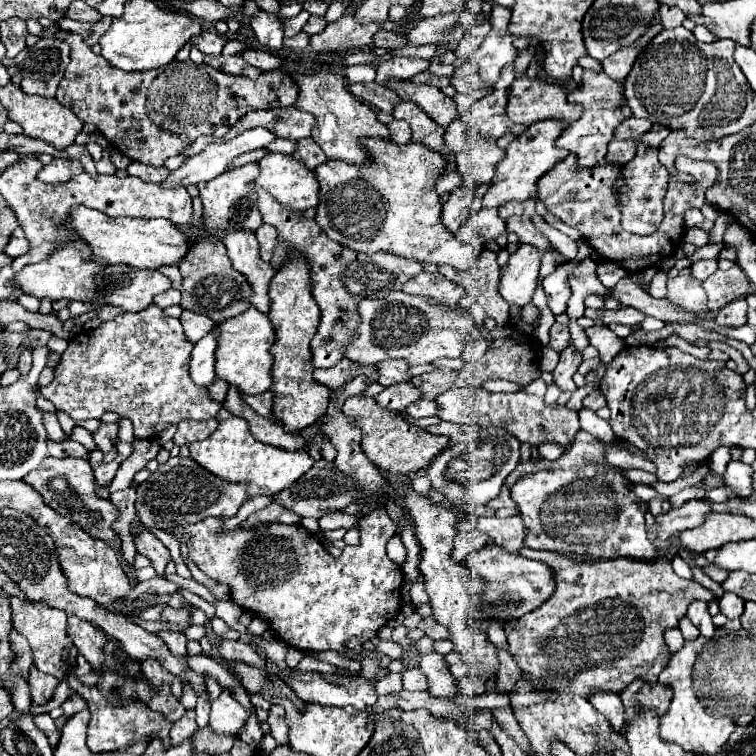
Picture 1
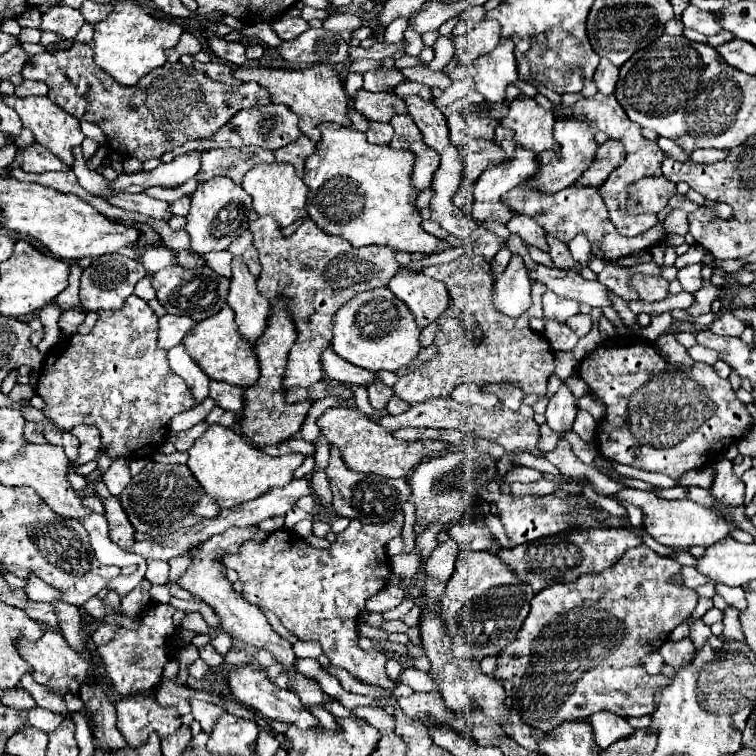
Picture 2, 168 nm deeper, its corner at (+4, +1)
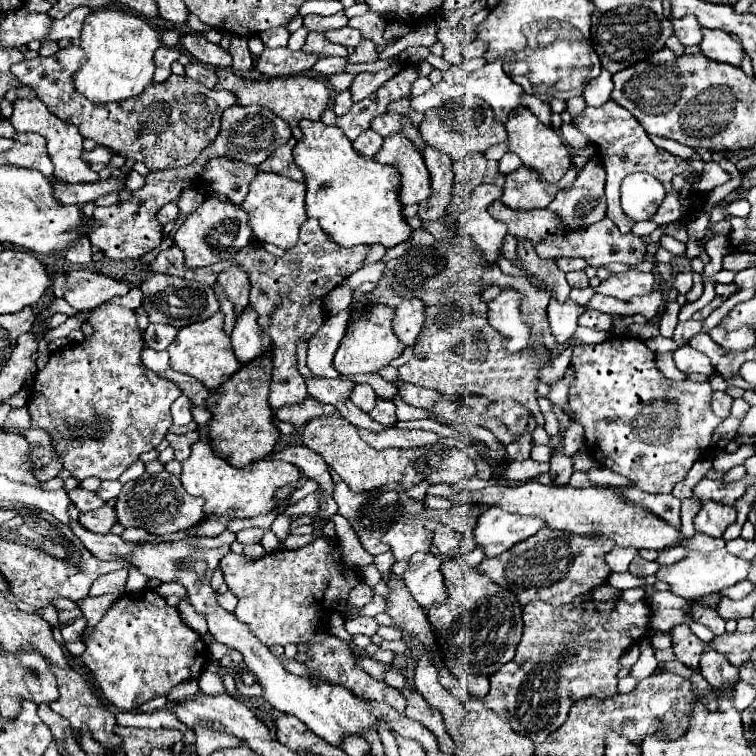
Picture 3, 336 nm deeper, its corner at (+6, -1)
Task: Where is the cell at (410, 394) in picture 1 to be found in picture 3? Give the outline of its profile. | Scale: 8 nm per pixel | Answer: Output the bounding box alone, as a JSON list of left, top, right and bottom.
[350,384,376,412]

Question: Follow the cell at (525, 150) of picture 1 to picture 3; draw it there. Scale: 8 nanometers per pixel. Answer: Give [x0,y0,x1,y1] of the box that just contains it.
[456,184,506,266]

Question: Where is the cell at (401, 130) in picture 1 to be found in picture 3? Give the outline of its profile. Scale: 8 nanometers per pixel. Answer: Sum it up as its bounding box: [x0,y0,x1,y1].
[352,130,382,158]

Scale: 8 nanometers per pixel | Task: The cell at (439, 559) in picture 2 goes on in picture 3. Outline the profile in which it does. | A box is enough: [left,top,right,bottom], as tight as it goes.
[404,552,444,608]

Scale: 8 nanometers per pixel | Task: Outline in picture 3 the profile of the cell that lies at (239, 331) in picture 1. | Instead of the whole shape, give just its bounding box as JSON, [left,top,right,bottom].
[166,312,240,390]

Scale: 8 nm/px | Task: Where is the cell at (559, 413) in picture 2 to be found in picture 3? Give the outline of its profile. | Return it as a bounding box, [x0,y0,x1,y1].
[550,450,572,486]

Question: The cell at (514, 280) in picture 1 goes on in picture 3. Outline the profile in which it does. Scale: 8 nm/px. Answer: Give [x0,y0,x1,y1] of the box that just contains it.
[488,290,530,352]

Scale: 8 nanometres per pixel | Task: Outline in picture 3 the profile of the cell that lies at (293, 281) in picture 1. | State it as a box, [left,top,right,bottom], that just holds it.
[206,358,280,468]

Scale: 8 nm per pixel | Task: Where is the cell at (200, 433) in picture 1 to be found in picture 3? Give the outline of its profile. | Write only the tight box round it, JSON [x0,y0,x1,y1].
[165,432,198,464]

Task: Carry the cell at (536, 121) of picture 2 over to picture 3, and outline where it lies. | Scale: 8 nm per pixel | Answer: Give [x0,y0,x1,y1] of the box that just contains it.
[506,110,572,182]

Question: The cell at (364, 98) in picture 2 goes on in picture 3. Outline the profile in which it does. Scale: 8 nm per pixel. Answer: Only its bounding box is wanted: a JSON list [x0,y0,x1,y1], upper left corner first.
[370,114,424,152]

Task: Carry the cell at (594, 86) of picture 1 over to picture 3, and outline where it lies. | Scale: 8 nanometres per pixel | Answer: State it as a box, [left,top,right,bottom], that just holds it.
[500,166,578,210]

